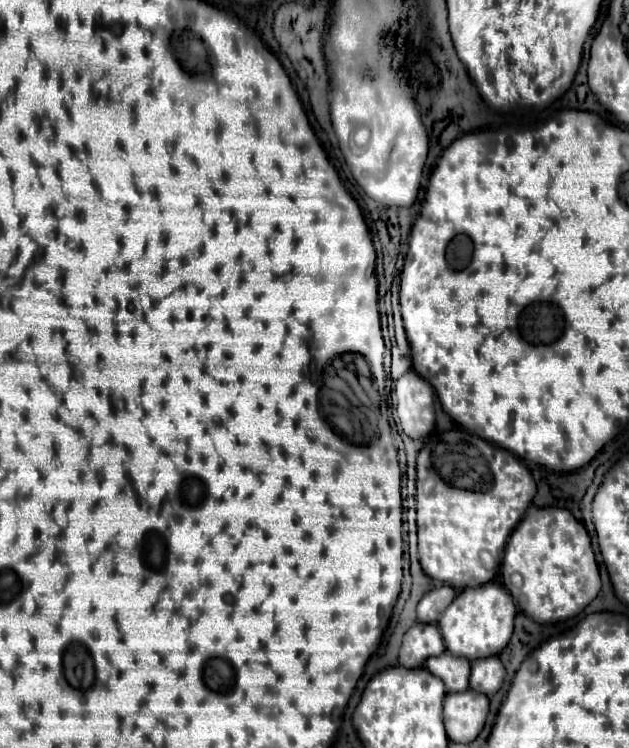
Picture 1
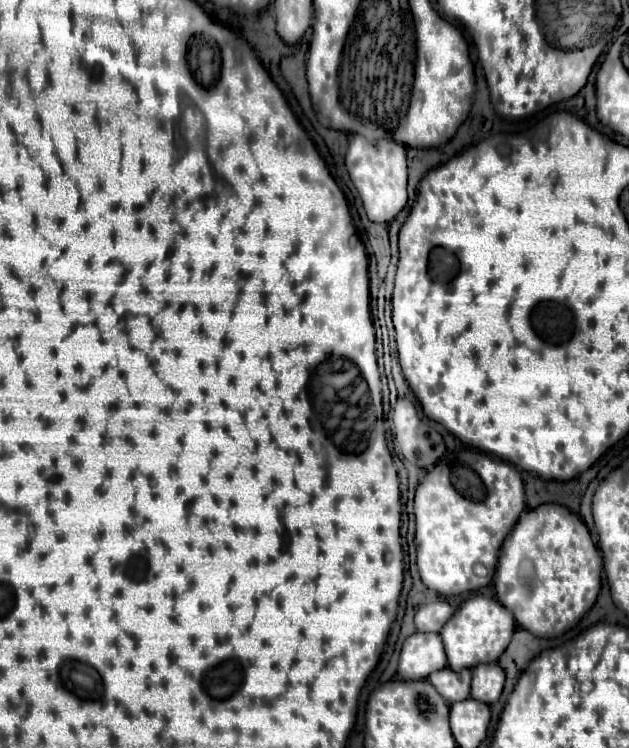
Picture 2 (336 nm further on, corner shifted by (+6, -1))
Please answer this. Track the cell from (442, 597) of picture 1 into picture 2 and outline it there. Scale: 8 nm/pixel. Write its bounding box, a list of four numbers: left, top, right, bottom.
[415,600,453,632]

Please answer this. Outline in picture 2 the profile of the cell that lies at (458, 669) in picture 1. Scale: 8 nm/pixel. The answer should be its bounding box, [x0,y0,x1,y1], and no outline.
[427,668,471,704]

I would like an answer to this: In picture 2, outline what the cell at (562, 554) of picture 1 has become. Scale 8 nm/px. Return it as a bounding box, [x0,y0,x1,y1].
[493,504,603,638]

